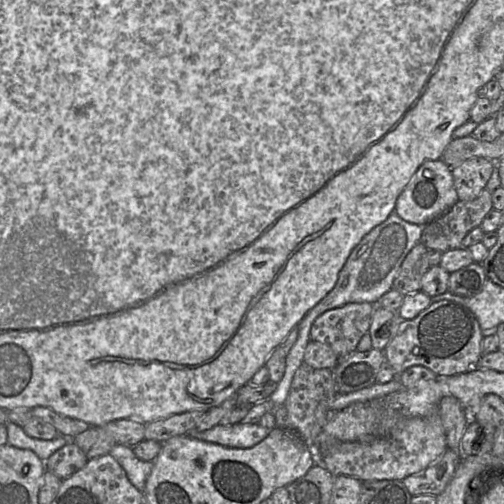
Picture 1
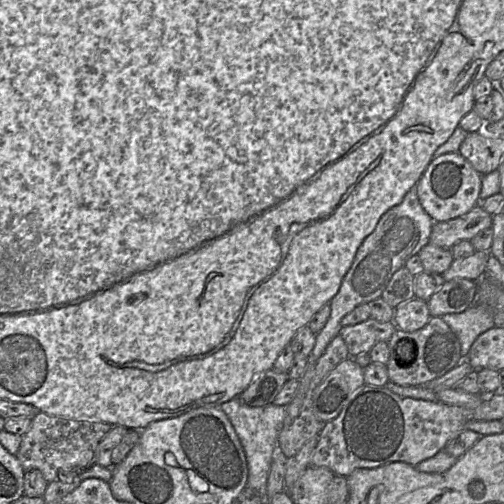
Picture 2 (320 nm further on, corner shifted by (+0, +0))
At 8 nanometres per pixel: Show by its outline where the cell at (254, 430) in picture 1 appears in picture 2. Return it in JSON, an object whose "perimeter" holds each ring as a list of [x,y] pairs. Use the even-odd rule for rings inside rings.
{"perimeter":[[[238,397],[222,403],[219,408],[227,415],[244,449],[248,465],[247,487],[257,490],[266,499],[266,486],[272,459],[278,451],[278,435],[283,427],[286,408],[273,403],[262,407],[251,407],[242,403]]]}

